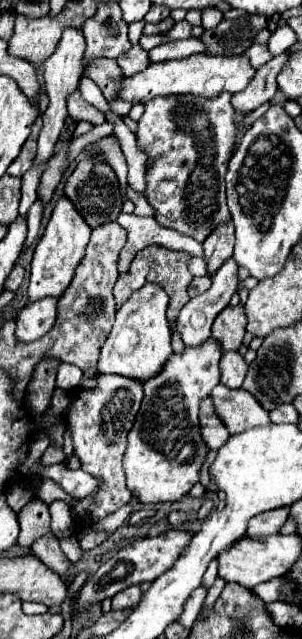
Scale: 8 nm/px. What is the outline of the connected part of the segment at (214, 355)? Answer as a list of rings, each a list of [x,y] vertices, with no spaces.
[[[208,337],[198,347],[184,347],[182,353],[172,353],[162,371],[144,383],[144,399],[138,417],[134,421],[134,427],[128,433],[128,447],[122,459],[128,489],[134,491],[142,503],[176,501],[184,497],[194,483],[198,483],[198,471],[204,463],[204,455],[208,453],[200,437],[198,405],[200,399],[208,397],[210,391],[220,383],[220,371],[218,371],[220,357],[222,357],[222,347],[214,337]]]

